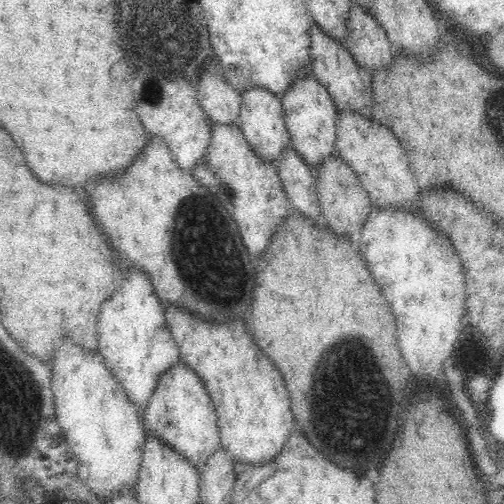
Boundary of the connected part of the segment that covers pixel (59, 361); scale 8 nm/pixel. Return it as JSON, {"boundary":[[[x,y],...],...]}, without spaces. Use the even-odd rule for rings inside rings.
{"boundary":[[[70,342],[62,344],[52,366],[58,425],[78,460],[79,478],[101,503],[112,500],[112,496],[136,492],[147,442],[138,409],[128,400],[122,385],[108,372],[99,352],[85,354]]]}

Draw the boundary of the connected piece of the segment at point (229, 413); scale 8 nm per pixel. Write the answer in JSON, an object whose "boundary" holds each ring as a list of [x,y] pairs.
{"boundary":[[[177,306],[165,308],[165,319],[179,350],[179,362],[187,364],[187,367],[198,375],[214,405],[222,451],[228,453],[232,462],[239,462],[243,466],[256,466],[274,461],[284,450],[293,432],[297,430],[297,425],[295,420],[292,420],[290,400],[280,374],[274,370],[270,360],[260,354],[256,344],[246,334],[244,324],[242,322],[215,324],[209,320],[204,322],[204,318],[194,316]]]}

